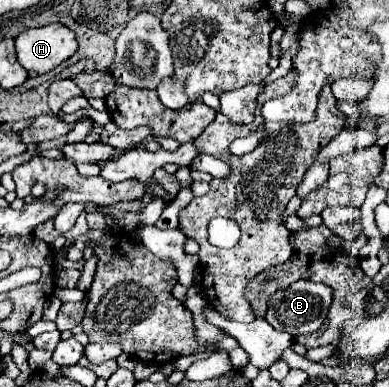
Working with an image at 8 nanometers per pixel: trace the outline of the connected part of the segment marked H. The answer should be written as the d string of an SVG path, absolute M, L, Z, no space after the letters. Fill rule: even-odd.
M60 23L26 29L16 37L20 65L36 75L46 75L54 67L62 65L76 53L76 49L78 43L74 33Z

